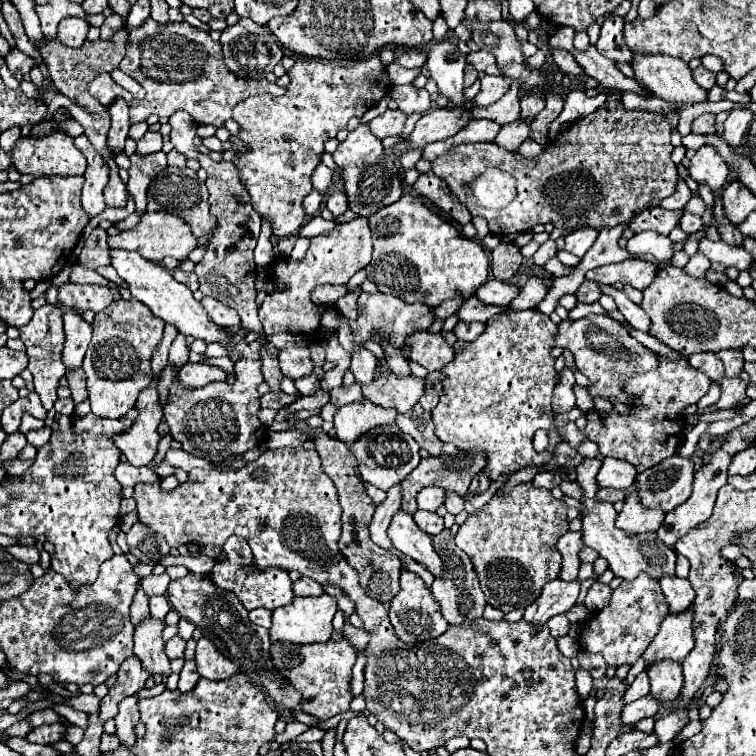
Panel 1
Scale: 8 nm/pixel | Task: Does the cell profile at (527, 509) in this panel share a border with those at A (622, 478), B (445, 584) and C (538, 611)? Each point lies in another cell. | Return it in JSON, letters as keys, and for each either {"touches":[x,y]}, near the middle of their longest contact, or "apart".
{"A":"apart","B":{"touches":[473,568]},"C":{"touches":[540,592]}}

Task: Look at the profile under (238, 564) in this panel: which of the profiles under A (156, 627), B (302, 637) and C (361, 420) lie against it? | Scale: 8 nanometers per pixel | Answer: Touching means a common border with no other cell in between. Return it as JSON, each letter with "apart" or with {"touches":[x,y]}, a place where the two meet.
{"A":"apart","B":{"touches":[284,605]},"C":"apart"}

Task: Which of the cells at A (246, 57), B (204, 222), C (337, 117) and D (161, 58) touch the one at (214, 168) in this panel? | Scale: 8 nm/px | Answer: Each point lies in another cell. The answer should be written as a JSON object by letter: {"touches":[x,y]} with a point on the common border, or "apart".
{"A":"apart","B":{"touches":[209,211]},"C":{"touches":[246,190]},"D":{"touches":[187,113]}}

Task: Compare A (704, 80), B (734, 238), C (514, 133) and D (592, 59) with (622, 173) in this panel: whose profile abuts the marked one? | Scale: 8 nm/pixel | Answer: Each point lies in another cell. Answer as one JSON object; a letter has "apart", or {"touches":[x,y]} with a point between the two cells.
{"A":"apart","B":"apart","C":{"touches":[505,148]},"D":{"touches":[615,90]}}

